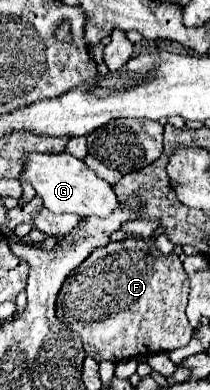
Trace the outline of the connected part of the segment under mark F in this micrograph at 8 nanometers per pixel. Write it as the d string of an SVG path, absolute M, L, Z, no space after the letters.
M127 238L121 242L109 242L103 248L95 248L95 252L91 252L91 256L79 264L79 268L75 268L59 290L57 318L79 334L83 348L91 358L119 362L187 346L193 336L193 328L185 314L187 296L189 284L179 256L165 256L141 238Z

